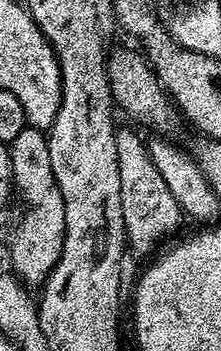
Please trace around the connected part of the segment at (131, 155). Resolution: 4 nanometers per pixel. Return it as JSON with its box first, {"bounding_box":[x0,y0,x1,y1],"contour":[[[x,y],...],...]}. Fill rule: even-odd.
{"bounding_box":[115,129,185,255],"contour":[[[116,129],[115,143],[117,144],[117,169],[121,174],[121,212],[125,216],[125,232],[132,251],[139,254],[150,255],[155,245],[162,238],[167,238],[179,226],[179,221],[184,221],[185,215],[178,206],[177,200],[173,198],[173,192],[169,192],[165,180],[161,180],[161,172],[157,172],[157,164],[147,151],[147,142],[139,139],[131,130]]]}

